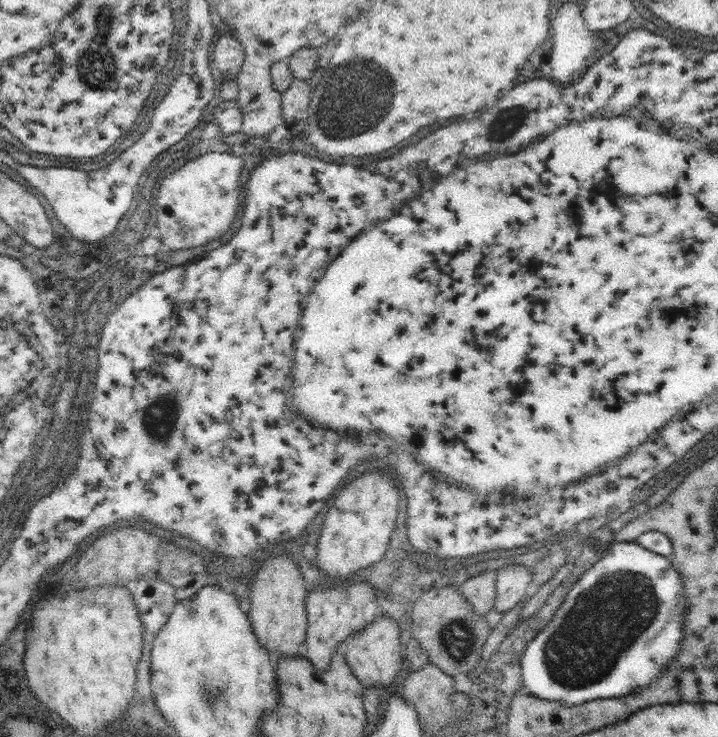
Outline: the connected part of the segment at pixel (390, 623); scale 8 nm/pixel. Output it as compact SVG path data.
M379 614L379 618L375 618L369 626L365 626L361 632L353 634L343 642L345 662L349 664L353 676L361 682L365 690L381 688L385 696L391 692L393 680L399 676L401 662L403 662L399 656L399 632L401 628L395 624L395 620Z

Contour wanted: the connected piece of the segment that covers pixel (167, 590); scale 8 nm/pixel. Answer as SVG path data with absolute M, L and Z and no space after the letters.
M151 578L139 580L135 584L133 604L139 612L141 624L145 626L145 634L157 634L165 626L169 614L173 612L177 598L171 584L159 578Z

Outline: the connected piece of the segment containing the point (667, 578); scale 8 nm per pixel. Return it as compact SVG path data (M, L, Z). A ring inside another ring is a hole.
M613 540L609 544L609 548L605 550L605 554L599 556L599 560L589 570L585 570L585 574L581 574L581 578L571 586L571 590L567 592L565 600L561 602L561 606L553 614L551 622L523 650L523 656L521 656L521 678L523 678L523 684L537 698L565 702L567 706L571 706L571 704L585 704L587 700L593 700L593 698L623 696L623 694L633 692L635 688L645 688L647 684L653 682L653 678L657 678L661 674L663 666L677 654L677 650L681 646L681 638L683 638L681 636L681 620L683 620L683 614L685 614L685 602L687 602L687 598L683 594L683 584L681 584L679 572L671 564L671 558L663 558L663 556L659 556L655 552L649 552L643 546L639 546L637 542L615 542Z

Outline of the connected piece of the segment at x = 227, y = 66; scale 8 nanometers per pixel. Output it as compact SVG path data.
M221 30L221 36L213 42L211 66L221 72L223 82L235 82L235 78L241 72L243 60L245 60L245 52L241 42L233 34Z

